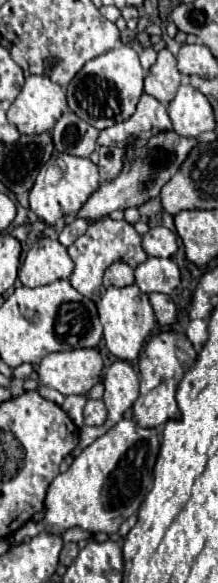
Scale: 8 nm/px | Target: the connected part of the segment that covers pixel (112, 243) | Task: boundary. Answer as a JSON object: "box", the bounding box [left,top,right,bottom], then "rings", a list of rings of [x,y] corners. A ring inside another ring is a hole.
{"box":[69,217,147,301],"rings":[[[109,217],[99,219],[89,223],[89,229],[85,235],[81,235],[71,247],[69,247],[69,257],[75,263],[75,271],[71,273],[69,281],[71,285],[85,295],[91,301],[99,301],[101,295],[101,279],[105,269],[115,263],[115,261],[123,261],[127,265],[136,268],[147,259],[147,253],[141,247],[141,235],[135,231],[133,225],[129,225],[127,221],[113,221]]]}

